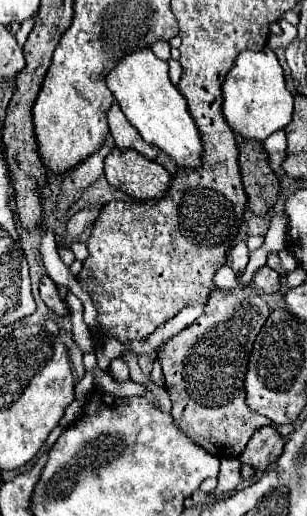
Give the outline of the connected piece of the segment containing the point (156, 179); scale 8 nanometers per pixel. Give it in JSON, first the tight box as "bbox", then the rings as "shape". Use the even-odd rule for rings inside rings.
{"bbox":[105,146,171,200],"shape":[[[117,146],[105,158],[105,178],[107,178],[107,182],[113,188],[129,194],[135,200],[153,200],[153,198],[159,198],[159,196],[163,196],[163,192],[171,184],[171,176],[169,176],[169,172],[161,164],[157,164],[155,160],[149,160],[149,158],[141,156],[137,150],[121,150]]]}

